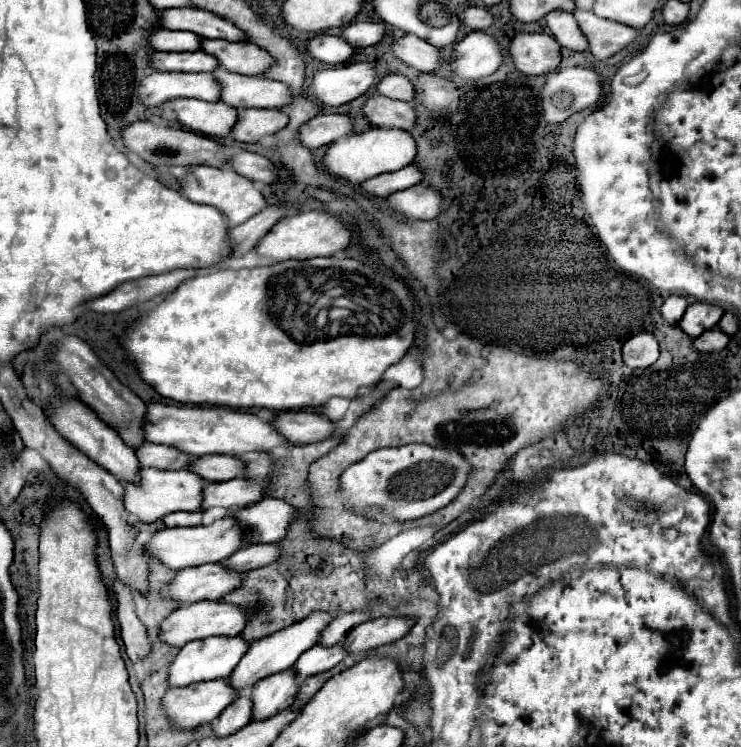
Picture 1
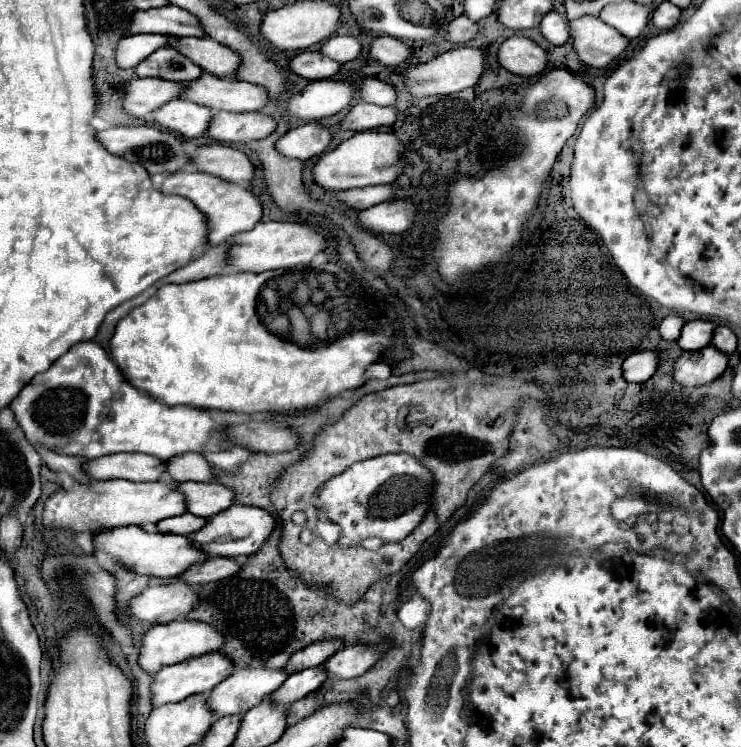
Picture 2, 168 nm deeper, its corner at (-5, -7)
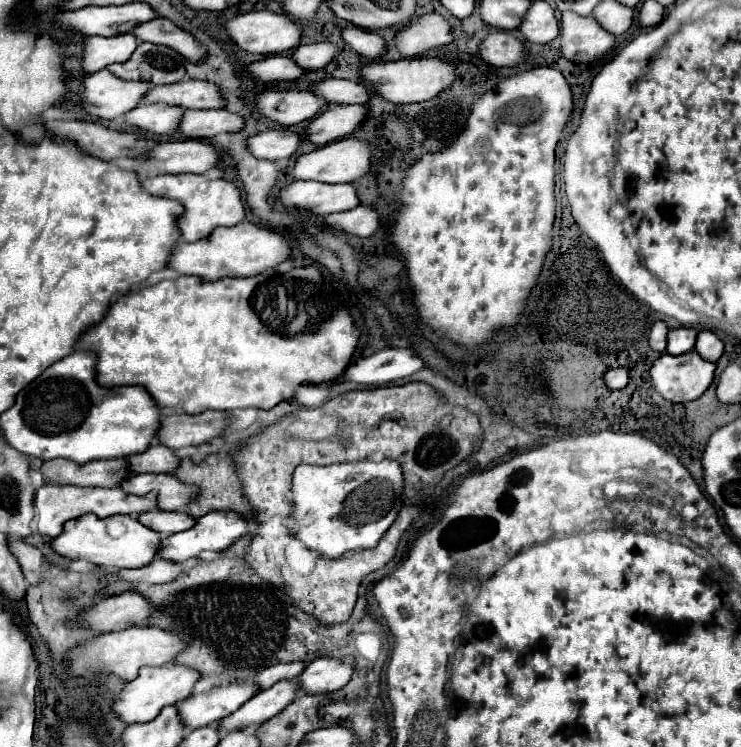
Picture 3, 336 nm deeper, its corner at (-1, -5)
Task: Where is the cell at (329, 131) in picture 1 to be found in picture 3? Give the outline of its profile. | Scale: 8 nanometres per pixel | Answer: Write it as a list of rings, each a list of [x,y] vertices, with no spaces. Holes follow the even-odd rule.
[[[267,130],[247,140],[247,148],[253,156],[263,160],[287,160],[301,146],[301,136],[291,130]]]

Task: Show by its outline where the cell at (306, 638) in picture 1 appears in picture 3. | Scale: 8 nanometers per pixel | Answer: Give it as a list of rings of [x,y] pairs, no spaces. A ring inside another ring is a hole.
[[[255,680],[229,682],[225,686],[211,688],[203,694],[195,694],[179,704],[179,714],[189,730],[207,726],[211,722],[219,722],[221,718],[239,710],[247,700],[251,700],[259,692],[259,684]]]

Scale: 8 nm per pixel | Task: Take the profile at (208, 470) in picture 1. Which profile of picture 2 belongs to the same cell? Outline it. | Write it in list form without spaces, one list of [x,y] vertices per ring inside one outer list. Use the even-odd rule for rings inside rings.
[[[183,454],[183,456],[173,456],[167,460],[167,476],[173,482],[211,482],[213,480],[213,466],[201,456],[201,454]]]

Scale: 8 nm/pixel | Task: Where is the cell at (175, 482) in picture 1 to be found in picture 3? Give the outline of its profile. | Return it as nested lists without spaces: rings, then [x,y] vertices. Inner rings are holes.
[[[47,484],[35,492],[35,514],[37,514],[37,530],[49,538],[57,538],[63,532],[65,522],[79,518],[83,514],[95,514],[97,518],[107,518],[115,514],[127,514],[139,518],[139,514],[157,510],[157,494],[133,496],[125,494],[119,486],[113,488],[81,488],[81,486],[57,486]]]

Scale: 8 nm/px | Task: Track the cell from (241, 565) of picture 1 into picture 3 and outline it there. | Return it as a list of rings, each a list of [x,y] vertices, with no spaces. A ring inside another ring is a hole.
[[[155,558],[151,566],[143,566],[143,570],[121,570],[119,578],[127,582],[147,582],[147,584],[163,584],[175,580],[183,572],[181,566],[177,566],[171,560]]]

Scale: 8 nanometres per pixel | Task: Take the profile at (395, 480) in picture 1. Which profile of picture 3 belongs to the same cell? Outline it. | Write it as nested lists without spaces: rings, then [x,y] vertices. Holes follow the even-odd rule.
[[[359,460],[349,464],[331,466],[307,466],[301,464],[293,474],[293,518],[299,522],[295,536],[309,548],[321,552],[325,558],[339,558],[345,552],[375,548],[383,534],[393,526],[403,508],[403,470],[395,460]]]

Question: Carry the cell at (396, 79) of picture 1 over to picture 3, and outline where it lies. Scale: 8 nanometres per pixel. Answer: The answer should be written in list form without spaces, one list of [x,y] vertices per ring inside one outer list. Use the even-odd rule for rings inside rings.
[[[323,80],[313,86],[313,92],[325,98],[329,104],[367,104],[369,100],[355,98],[371,98],[371,92],[361,80]]]

